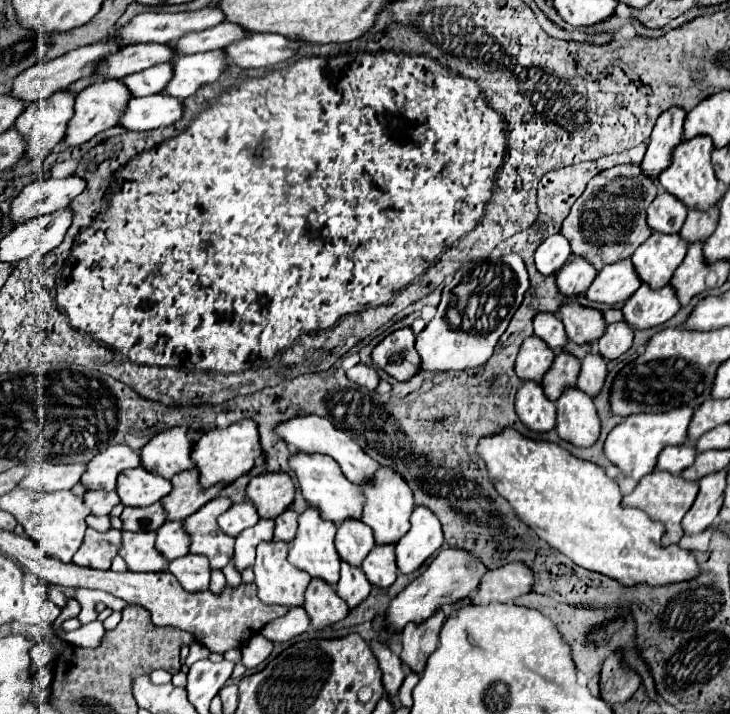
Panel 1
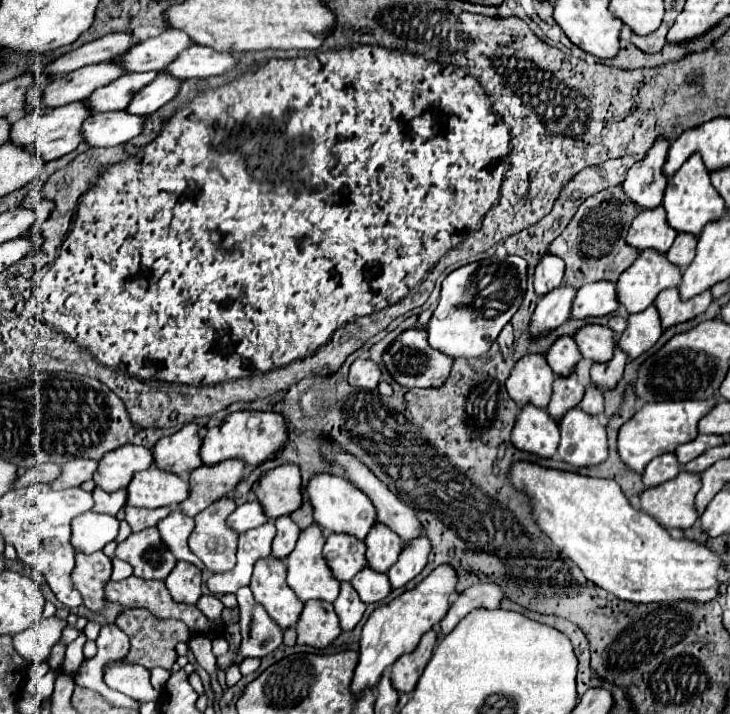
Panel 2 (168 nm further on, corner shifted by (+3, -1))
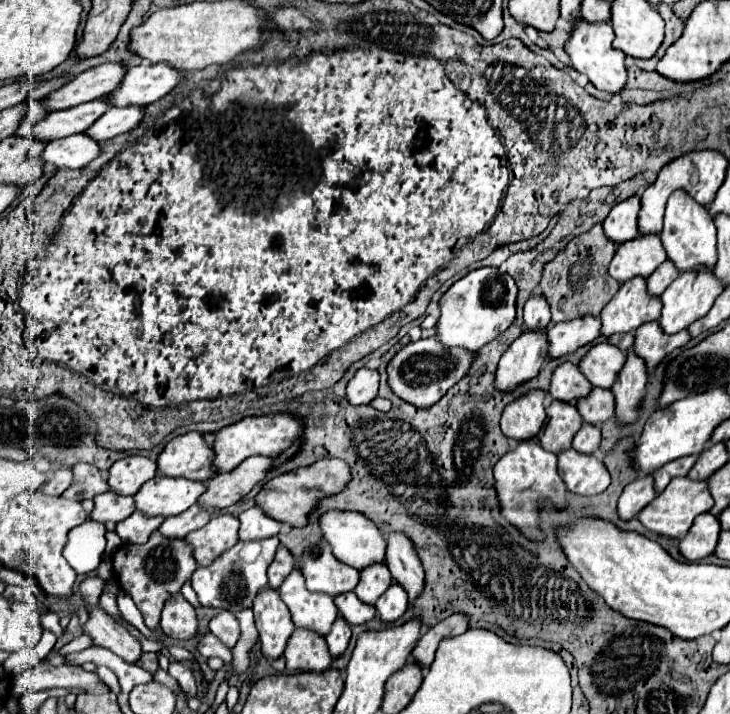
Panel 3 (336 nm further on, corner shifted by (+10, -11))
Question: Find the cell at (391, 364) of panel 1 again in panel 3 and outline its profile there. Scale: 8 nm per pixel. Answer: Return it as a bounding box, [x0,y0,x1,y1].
[388,337,472,407]

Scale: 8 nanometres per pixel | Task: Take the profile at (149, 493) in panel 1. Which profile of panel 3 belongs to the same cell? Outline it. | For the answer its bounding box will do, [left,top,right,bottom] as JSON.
[134,475,206,517]

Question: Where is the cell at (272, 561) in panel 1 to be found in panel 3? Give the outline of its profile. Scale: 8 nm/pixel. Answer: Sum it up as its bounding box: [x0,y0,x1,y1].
[254,587,294,659]

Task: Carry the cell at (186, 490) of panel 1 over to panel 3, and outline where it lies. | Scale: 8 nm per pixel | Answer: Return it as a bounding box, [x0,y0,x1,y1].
[198,457,274,509]

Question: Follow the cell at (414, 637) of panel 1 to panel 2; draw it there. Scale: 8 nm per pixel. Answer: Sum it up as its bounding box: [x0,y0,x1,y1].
[391,631,437,693]

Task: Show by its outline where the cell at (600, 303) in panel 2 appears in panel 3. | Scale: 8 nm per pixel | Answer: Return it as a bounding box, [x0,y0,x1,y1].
[548,315,602,357]

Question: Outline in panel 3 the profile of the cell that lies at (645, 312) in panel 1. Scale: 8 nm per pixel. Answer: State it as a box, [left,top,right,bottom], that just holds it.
[612,349,648,423]

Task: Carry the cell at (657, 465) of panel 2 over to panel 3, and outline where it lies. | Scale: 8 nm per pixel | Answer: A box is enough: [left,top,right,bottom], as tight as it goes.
[618,475,656,519]

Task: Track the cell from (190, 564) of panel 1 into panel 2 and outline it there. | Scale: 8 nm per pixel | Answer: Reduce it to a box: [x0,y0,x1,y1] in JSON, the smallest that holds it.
[165,561,201,605]

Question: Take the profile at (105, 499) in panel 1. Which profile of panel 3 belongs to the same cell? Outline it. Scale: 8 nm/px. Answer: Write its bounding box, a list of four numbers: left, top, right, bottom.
[90,491,134,523]

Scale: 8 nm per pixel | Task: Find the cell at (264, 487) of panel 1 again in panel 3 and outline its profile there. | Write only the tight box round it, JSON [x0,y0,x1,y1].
[256,459,348,527]

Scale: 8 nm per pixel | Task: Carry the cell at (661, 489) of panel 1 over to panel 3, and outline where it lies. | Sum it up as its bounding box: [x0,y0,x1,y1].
[638,477,714,539]

